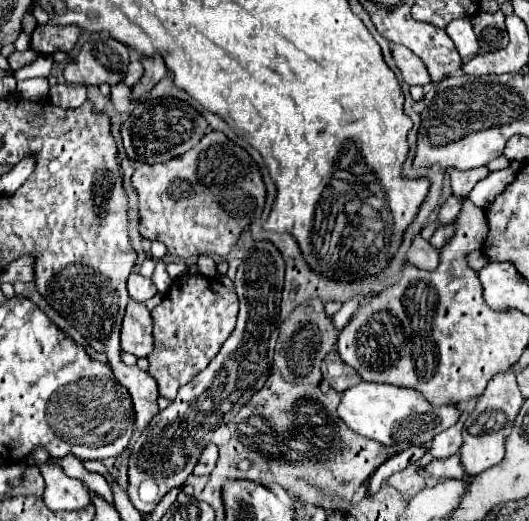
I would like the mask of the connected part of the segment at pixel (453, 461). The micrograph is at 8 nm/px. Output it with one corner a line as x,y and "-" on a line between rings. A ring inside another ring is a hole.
454,453
446,459
432,459
424,465
424,471
436,479
444,479
444,477
452,477
452,479
464,479
466,473
462,469
460,463
460,453

